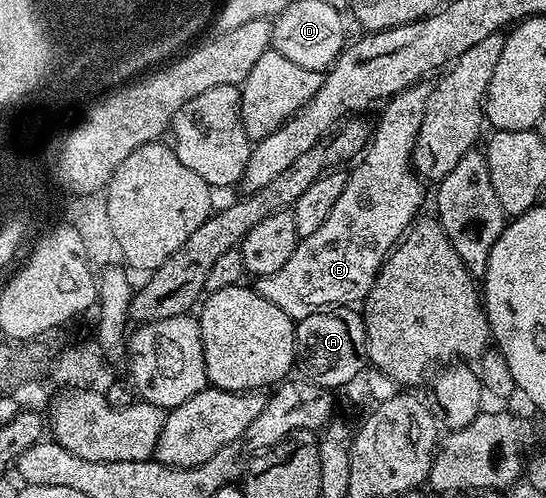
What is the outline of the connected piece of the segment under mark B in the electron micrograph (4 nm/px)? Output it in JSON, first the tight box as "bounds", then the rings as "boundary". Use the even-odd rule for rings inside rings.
{"bounds":[257,79,431,319],"boundary":[[[423,79],[400,91],[381,106],[378,126],[373,126],[372,136],[360,160],[353,166],[355,169],[349,170],[344,191],[340,191],[340,199],[336,199],[336,207],[332,207],[328,219],[324,219],[324,227],[319,227],[313,235],[301,238],[292,251],[292,259],[288,259],[288,263],[284,263],[280,271],[257,278],[258,293],[264,295],[268,303],[276,303],[276,307],[280,307],[284,315],[301,319],[320,309],[353,306],[370,294],[370,288],[378,277],[378,270],[386,262],[390,250],[406,236],[407,229],[419,216],[424,182],[412,168],[412,158],[420,123],[424,123],[424,111],[431,88],[431,82]]]}

